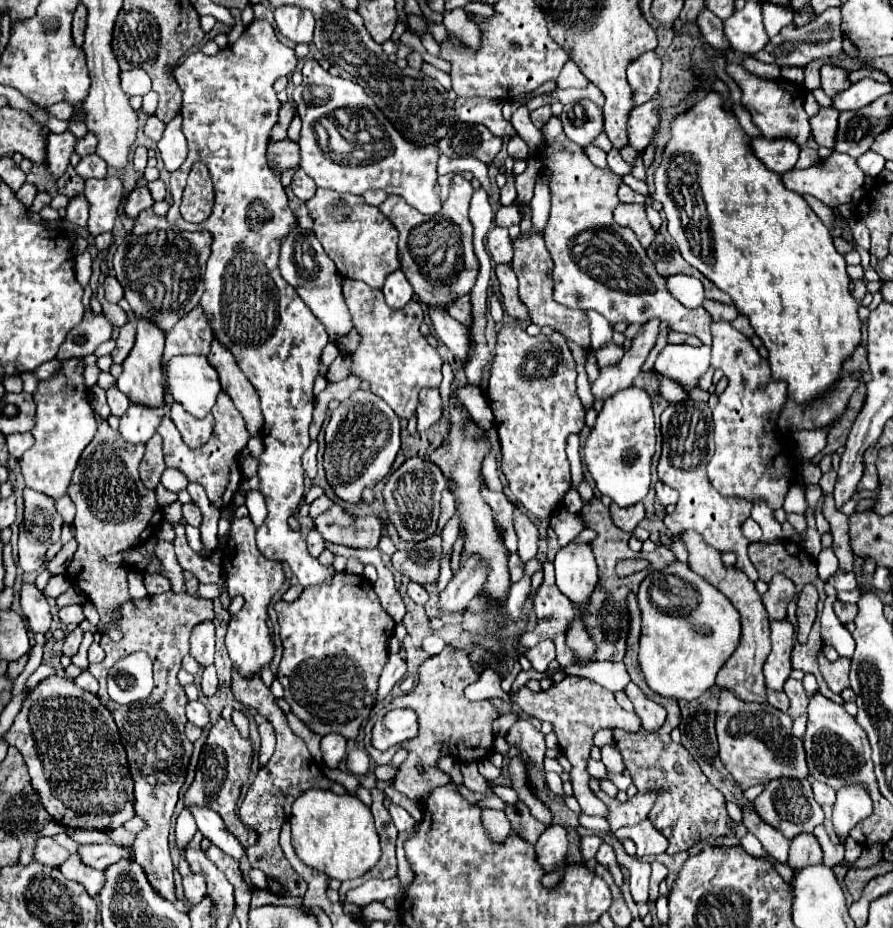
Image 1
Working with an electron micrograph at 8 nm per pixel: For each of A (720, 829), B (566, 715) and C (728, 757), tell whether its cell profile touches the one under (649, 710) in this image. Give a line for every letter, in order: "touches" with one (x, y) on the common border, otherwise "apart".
A: touches (652, 701)
B: touches (639, 718)
C: apart

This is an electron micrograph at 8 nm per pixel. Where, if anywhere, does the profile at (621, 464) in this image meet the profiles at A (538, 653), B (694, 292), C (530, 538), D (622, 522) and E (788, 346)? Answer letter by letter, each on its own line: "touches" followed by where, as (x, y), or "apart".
A: apart
B: apart
C: apart
D: touches (626, 507)
E: apart

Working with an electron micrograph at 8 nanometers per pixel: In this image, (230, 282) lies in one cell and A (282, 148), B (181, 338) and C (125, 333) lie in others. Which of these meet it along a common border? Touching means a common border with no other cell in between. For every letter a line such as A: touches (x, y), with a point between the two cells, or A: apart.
A: touches (267, 161)
B: touches (209, 318)
C: apart

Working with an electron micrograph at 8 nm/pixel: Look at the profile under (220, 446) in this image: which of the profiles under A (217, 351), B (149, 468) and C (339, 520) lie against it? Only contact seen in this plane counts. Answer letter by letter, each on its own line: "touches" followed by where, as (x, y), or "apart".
A: touches (238, 410)
B: touches (162, 449)
C: apart

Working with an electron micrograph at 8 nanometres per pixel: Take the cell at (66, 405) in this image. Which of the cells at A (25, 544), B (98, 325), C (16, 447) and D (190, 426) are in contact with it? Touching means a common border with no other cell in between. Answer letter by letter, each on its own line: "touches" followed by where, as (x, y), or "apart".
A: touches (41, 493)
B: touches (70, 357)
C: touches (30, 446)
D: apart

